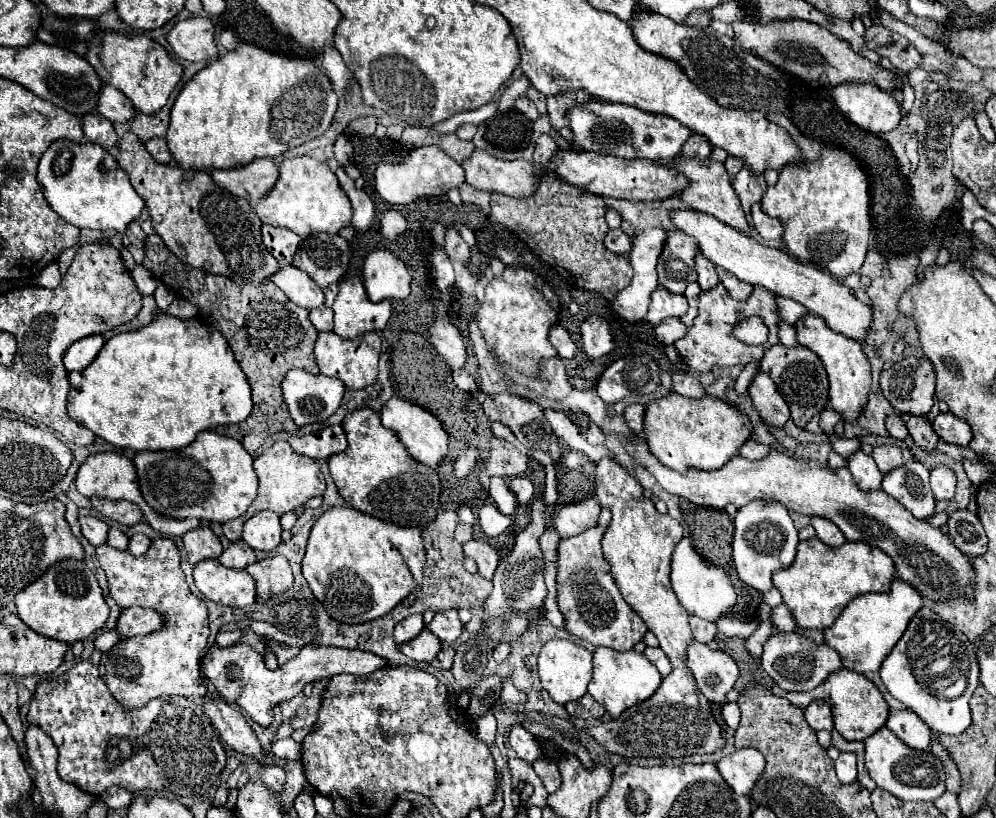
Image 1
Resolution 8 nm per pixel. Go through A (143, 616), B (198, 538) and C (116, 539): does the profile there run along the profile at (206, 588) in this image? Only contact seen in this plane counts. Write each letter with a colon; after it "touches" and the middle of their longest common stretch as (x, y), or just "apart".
A: apart
B: touches (205, 559)
C: apart

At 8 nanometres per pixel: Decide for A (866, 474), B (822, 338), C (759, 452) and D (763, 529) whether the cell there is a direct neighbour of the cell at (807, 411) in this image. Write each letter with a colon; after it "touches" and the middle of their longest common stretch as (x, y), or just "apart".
A: apart
B: touches (823, 367)
C: apart
D: apart

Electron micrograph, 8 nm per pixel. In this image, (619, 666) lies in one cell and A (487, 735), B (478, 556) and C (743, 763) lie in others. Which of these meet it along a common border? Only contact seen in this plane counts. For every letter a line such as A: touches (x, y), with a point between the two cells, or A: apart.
A: apart
B: apart
C: apart

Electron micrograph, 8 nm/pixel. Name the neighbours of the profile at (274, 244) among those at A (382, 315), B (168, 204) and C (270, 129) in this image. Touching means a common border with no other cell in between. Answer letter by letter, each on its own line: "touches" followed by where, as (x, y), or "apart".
A: apart
B: touches (267, 248)
C: apart

